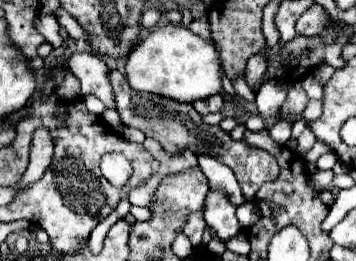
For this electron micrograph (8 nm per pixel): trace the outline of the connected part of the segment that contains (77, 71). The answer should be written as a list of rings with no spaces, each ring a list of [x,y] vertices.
[[[76,52],[68,60],[68,68],[80,80],[84,94],[96,94],[106,108],[116,106],[112,84],[108,80],[108,72],[112,72],[112,68],[104,60],[94,54]]]

